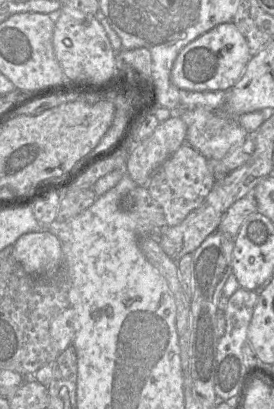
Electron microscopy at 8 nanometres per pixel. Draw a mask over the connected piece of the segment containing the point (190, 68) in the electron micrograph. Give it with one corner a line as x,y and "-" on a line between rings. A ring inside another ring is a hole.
232,22
220,24
187,44
171,70
171,82
193,91
229,90
243,75
251,53
246,38

